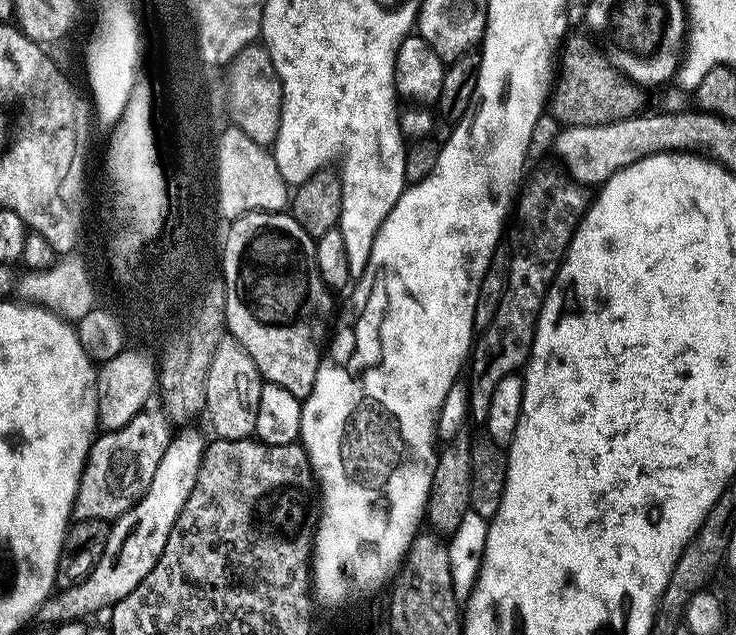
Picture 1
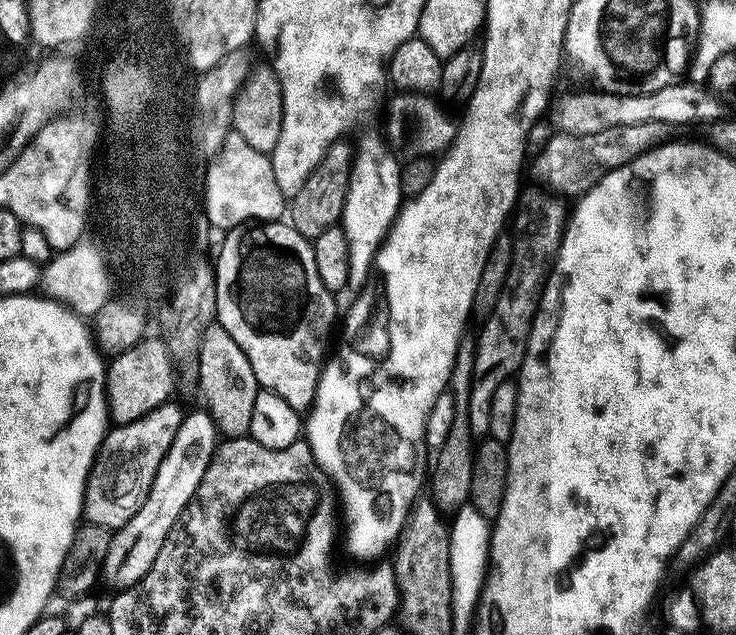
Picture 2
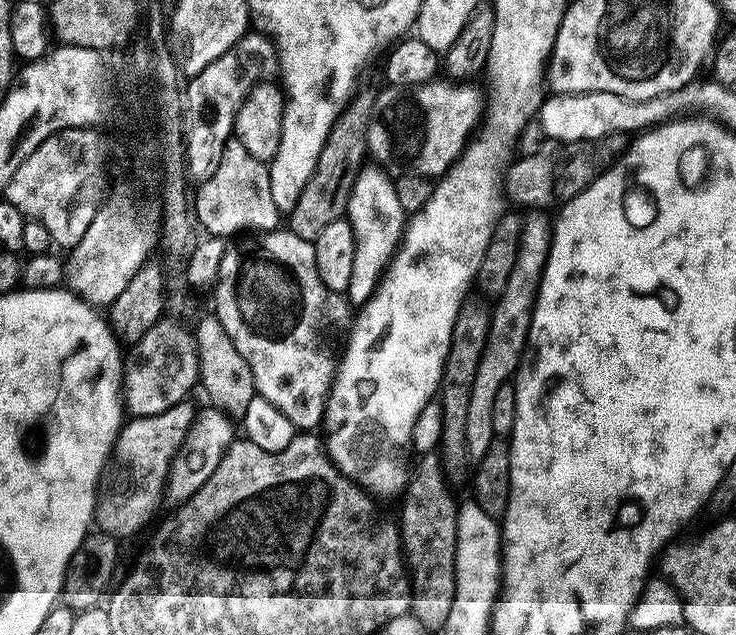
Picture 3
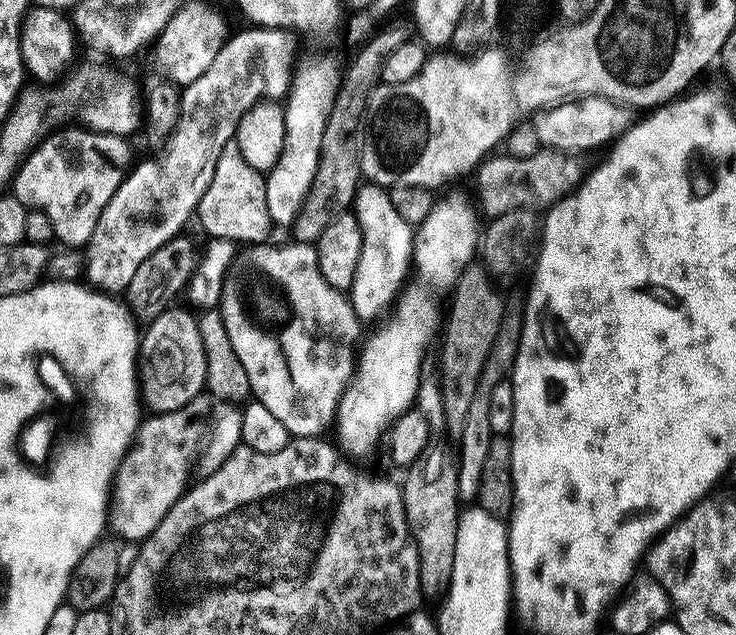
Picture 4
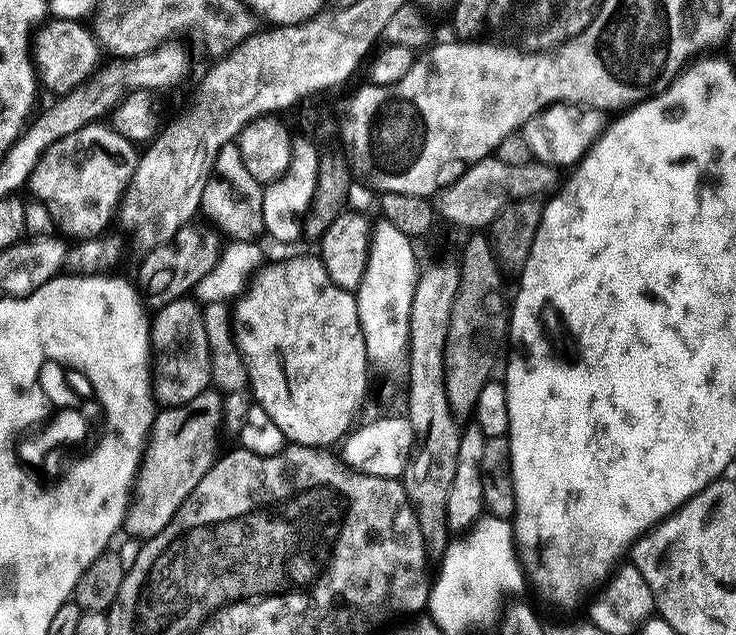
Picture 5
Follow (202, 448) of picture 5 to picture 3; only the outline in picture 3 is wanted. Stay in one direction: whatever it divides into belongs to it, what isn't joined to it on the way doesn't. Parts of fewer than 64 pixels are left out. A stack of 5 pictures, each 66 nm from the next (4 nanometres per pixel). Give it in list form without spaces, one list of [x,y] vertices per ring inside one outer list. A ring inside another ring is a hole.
[[[191,399],[178,402],[178,406],[170,406],[162,414],[153,416],[137,416],[129,419],[124,427],[120,429],[120,437],[116,439],[116,445],[112,448],[110,463],[102,477],[102,491],[96,501],[95,523],[99,531],[105,532],[107,536],[123,538],[132,536],[152,515],[156,512],[156,507],[166,496],[168,486],[168,476],[172,470],[172,462],[180,453],[180,448],[184,445],[184,440],[188,437],[188,432],[192,429],[192,424],[196,420],[198,411],[197,405],[192,405]]]

